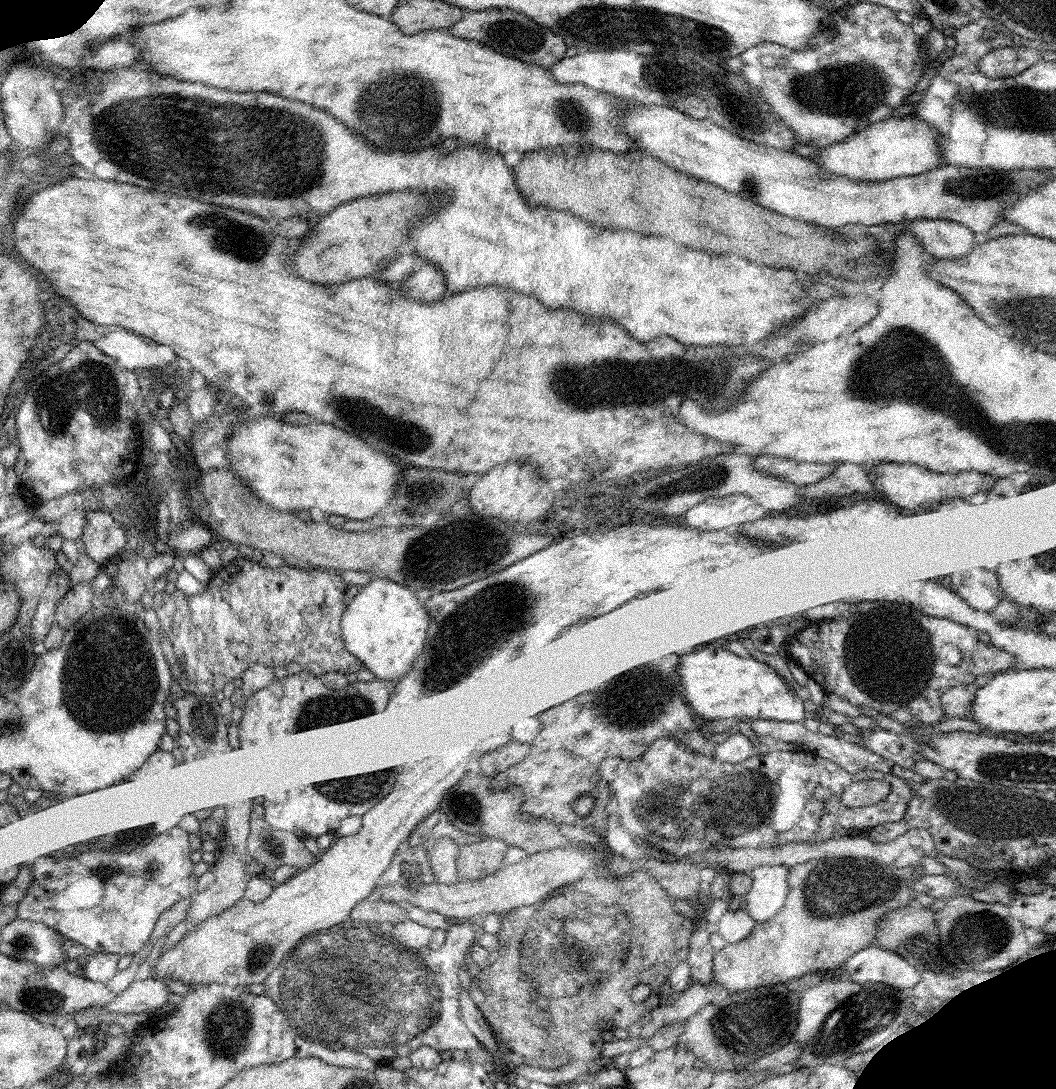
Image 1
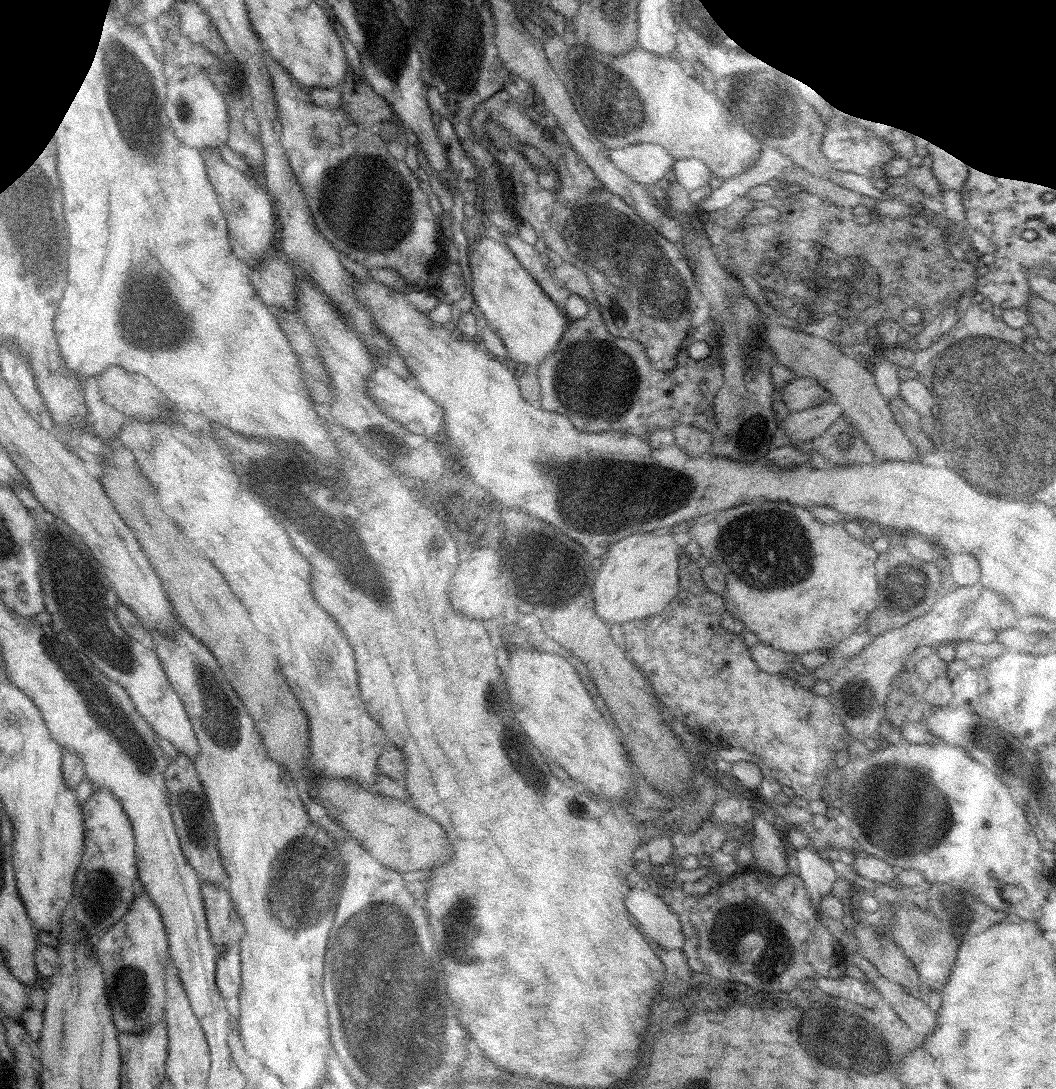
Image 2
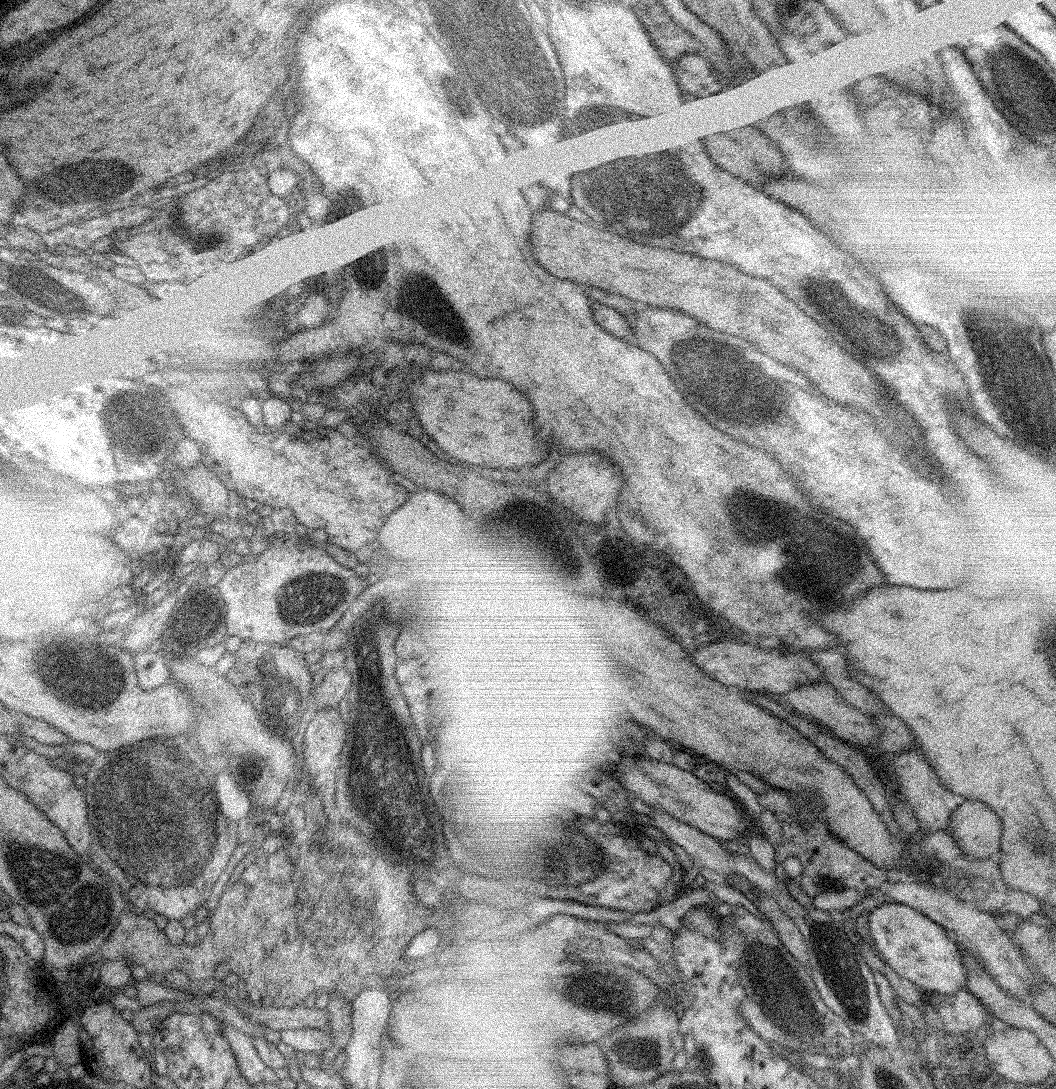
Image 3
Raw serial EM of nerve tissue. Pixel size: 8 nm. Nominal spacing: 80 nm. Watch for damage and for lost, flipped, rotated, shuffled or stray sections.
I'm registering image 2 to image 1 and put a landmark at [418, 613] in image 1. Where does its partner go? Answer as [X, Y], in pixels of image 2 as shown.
[613, 554]

